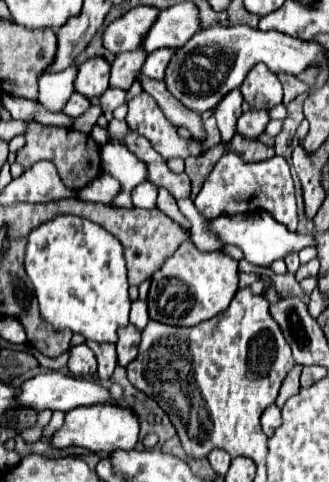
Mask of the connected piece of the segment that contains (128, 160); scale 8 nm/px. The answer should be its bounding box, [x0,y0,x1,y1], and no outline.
[101,142,147,208]

